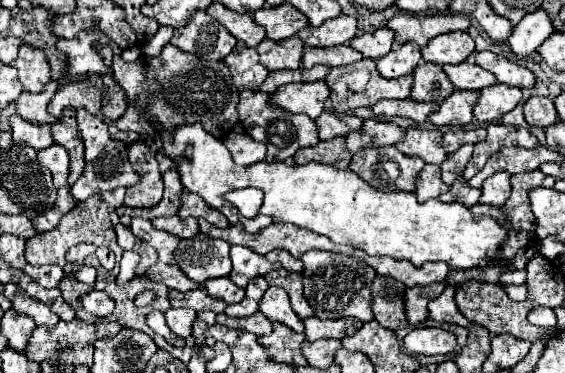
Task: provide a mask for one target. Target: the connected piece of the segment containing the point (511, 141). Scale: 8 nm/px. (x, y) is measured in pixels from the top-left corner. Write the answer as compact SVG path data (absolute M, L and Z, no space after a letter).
M490 123L488 125L488 135L484 141L474 145L474 155L468 161L466 169L464 169L464 177L472 179L488 161L488 157L504 147L538 147L538 139L524 127L514 127L514 125L502 125L502 123Z

